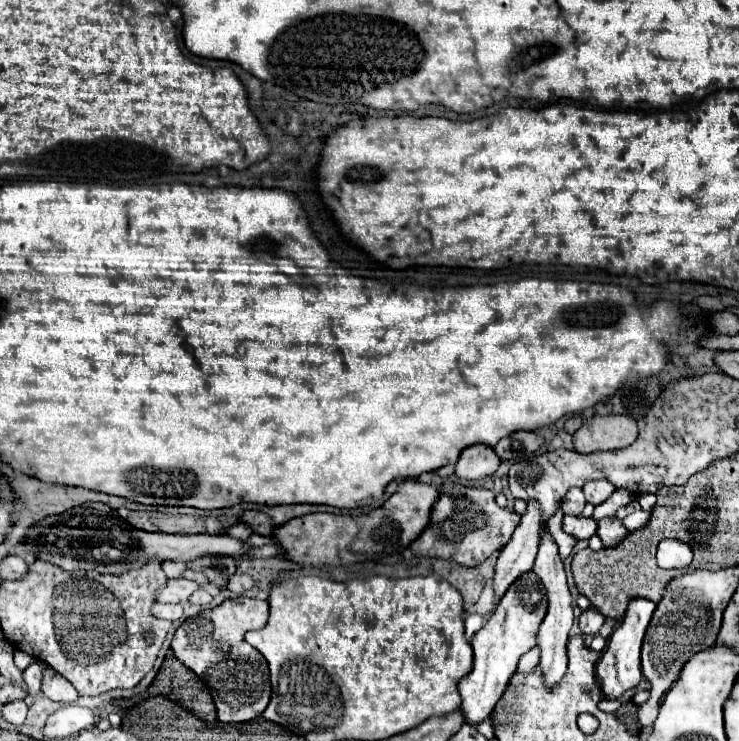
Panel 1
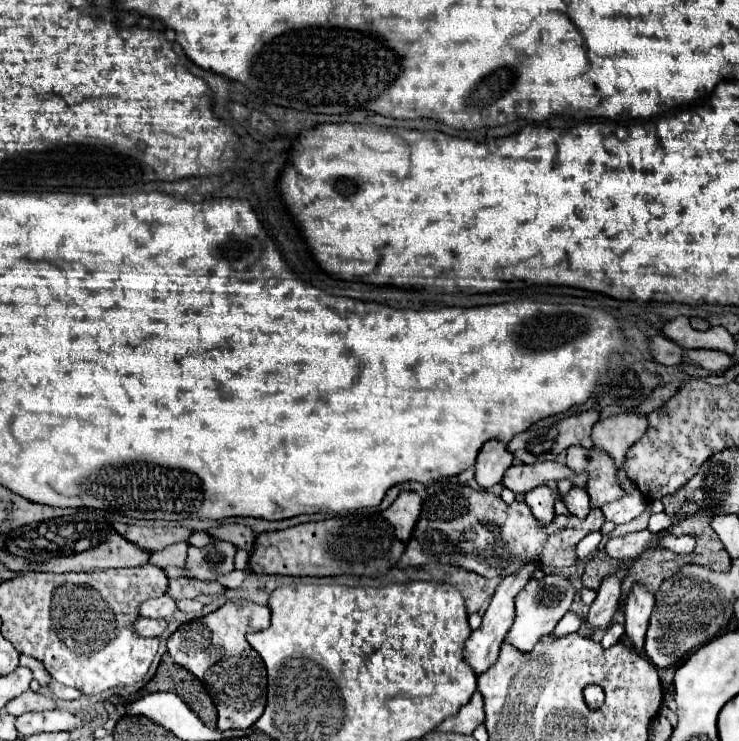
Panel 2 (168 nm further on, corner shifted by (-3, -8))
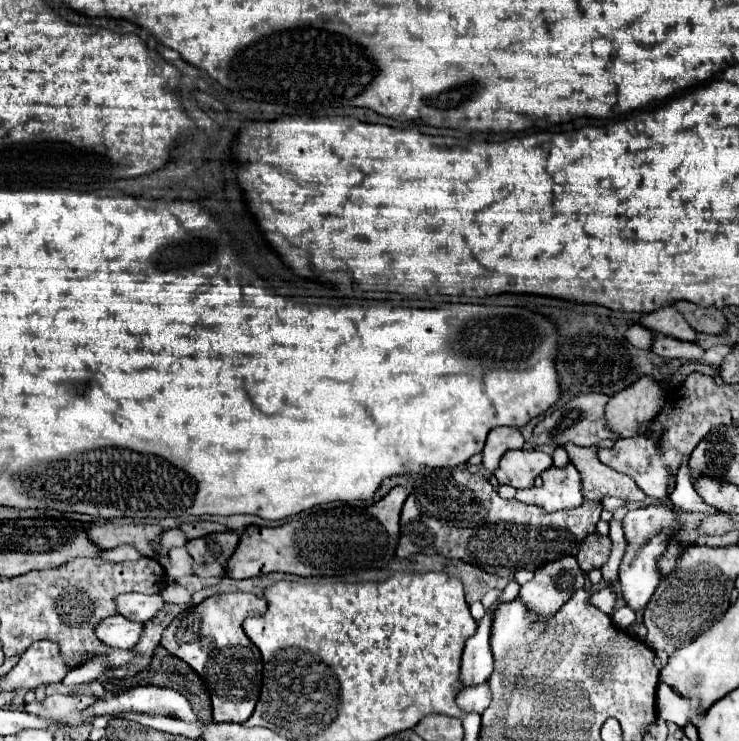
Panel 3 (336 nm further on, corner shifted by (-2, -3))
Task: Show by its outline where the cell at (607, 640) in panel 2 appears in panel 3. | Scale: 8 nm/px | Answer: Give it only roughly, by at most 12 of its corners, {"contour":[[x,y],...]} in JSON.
{"contour":[[628,606],[612,614],[612,624],[626,630],[636,614]]}

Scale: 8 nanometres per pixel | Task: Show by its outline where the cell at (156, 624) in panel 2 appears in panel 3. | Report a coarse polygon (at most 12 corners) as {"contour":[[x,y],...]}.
{"contour":[[124,616],[98,624],[108,646],[134,648],[144,624]]}

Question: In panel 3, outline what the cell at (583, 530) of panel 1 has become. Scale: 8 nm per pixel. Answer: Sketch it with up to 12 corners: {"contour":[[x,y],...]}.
{"contour":[[482,474],[410,476],[398,558],[494,576],[578,554],[602,504],[552,514]]}

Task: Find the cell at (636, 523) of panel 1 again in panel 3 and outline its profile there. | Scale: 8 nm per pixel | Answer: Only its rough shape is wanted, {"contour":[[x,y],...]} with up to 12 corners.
{"contour":[[688,460],[676,474],[670,500],[676,512],[712,516],[706,504],[688,476]]}

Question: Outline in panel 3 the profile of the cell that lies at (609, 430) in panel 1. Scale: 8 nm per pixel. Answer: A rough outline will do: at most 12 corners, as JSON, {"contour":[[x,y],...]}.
{"contour":[[640,378],[608,400],[612,434],[632,438],[664,406],[662,384]]}

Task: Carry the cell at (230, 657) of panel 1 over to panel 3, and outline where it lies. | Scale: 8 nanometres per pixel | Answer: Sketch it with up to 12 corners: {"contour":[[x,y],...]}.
{"contour":[[218,594],[182,612],[160,644],[190,664],[214,722],[244,724],[262,686],[242,622],[266,600]]}

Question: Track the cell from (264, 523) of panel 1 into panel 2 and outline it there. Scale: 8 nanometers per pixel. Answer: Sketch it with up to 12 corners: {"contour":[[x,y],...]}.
{"contour":[[219,525],[207,531],[213,539],[229,541],[251,551],[255,535],[245,525]]}

